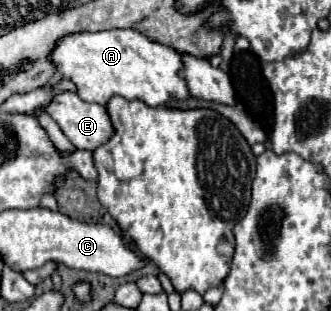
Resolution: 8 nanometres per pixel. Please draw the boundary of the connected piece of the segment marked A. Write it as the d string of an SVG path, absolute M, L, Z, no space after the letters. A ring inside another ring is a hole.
M111 29L97 33L75 33L63 37L51 61L57 73L71 79L77 85L77 93L83 101L107 105L113 95L125 97L127 101L143 101L149 107L161 107L171 99L189 99L187 81L179 75L183 69L183 59L177 51L163 47L161 43L149 41L139 31L131 29Z

